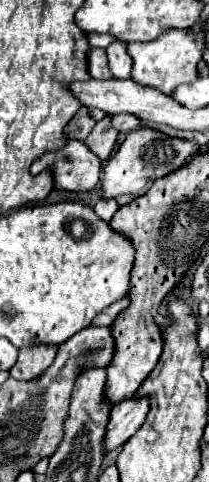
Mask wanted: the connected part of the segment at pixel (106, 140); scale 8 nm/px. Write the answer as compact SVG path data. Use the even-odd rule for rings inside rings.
M106 116L104 120L100 120L100 122L94 126L94 130L90 132L90 136L84 140L84 144L86 144L100 160L108 160L108 158L110 158L112 148L114 148L114 142L116 142L116 136L118 136L118 132L112 130L110 118L112 118L112 116Z

